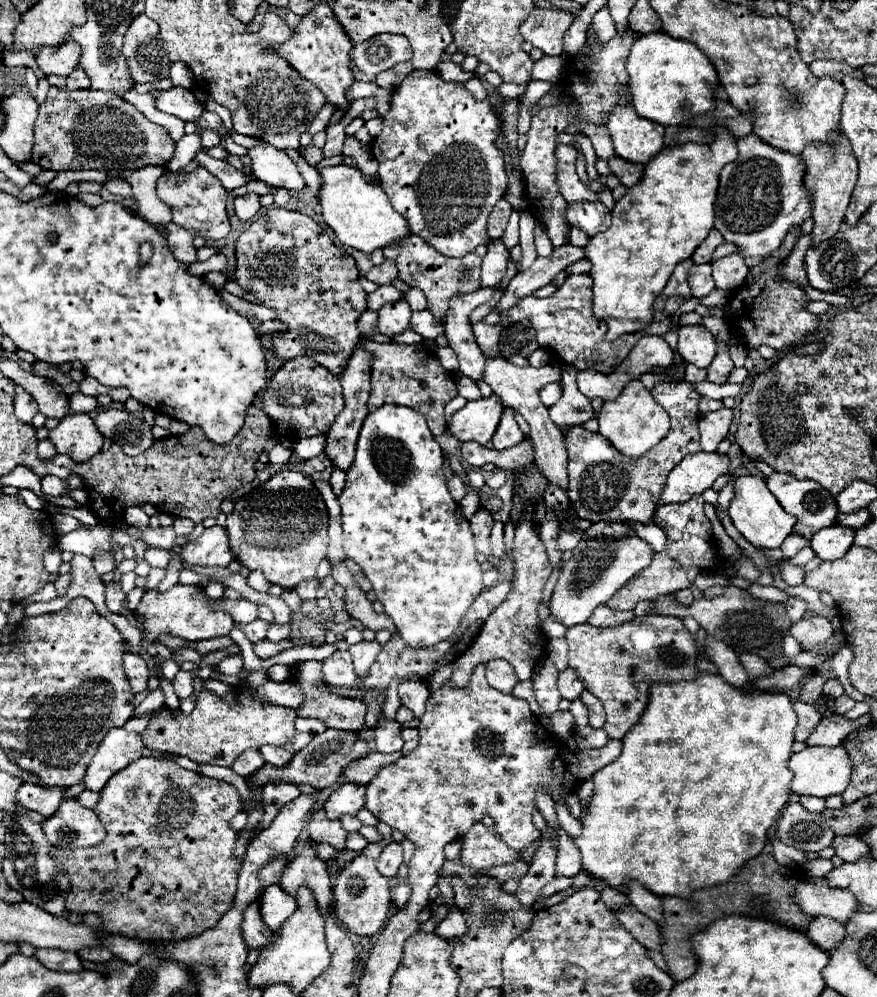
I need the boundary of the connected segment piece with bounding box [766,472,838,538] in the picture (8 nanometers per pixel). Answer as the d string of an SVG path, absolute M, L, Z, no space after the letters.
M774 472L772 476L766 478L766 486L768 490L778 498L780 506L796 516L796 526L794 526L794 532L796 534L802 534L806 538L810 538L814 532L818 532L820 528L826 528L826 526L832 526L836 522L836 516L838 516L838 508L836 508L836 500L830 492L826 492L818 482L814 480L798 480L794 478L792 474L784 474L784 472Z

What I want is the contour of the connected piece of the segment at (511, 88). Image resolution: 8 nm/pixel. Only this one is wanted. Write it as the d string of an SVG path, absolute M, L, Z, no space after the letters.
M502 84L502 86L498 86L498 94L502 96L502 98L518 98L518 96L522 96L526 92L526 84Z

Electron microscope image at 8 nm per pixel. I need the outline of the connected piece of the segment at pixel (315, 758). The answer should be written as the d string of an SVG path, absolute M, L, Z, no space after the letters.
M326 730L320 736L316 736L306 748L296 752L296 756L286 764L284 768L272 768L272 766L262 766L254 776L248 778L248 782L258 782L260 786L268 782L292 782L292 784L310 784L316 790L330 788L338 782L342 768L348 766L352 760L360 760L368 754L368 742L360 740L356 732L346 732L346 730Z

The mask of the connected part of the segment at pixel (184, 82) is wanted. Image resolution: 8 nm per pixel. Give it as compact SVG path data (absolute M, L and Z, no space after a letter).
M175 62L170 67L170 79L174 85L191 89L195 79L192 71L182 62Z

